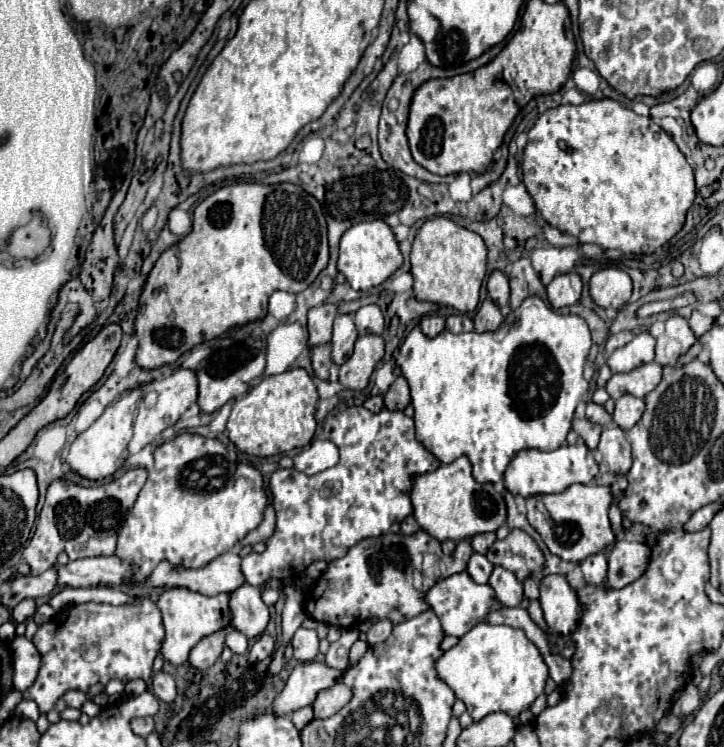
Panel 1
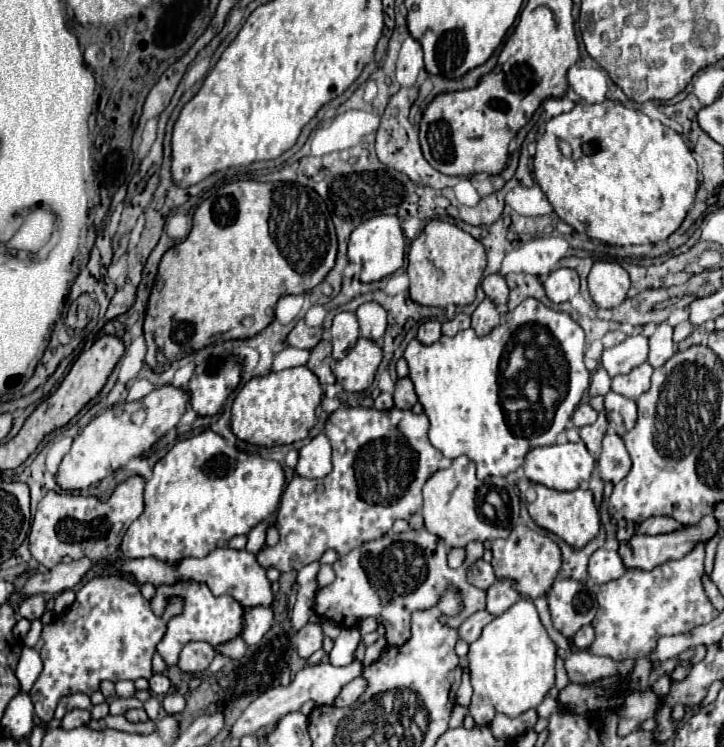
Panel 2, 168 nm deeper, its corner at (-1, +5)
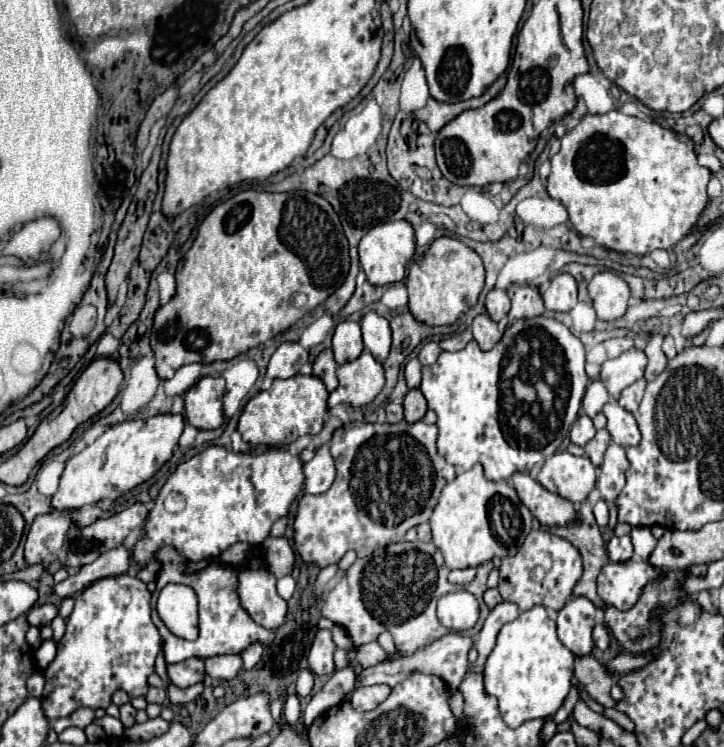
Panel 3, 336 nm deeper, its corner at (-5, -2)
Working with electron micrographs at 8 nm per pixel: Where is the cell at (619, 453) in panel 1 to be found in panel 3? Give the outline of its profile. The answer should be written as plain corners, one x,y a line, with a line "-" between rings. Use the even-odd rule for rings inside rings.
611,442
605,452
605,460
599,466
599,476
597,476
597,490
601,492
601,498
607,504
613,504
619,492
623,490
627,468
629,462
625,458
625,448

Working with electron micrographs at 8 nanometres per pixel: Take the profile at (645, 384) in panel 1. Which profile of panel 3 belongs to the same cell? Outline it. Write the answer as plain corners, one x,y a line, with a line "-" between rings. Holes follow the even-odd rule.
641,378
641,380
637,380
635,384
627,386
627,388
623,390
621,398
619,398
619,406
621,406
621,408
625,408
625,410
629,410
629,412
635,412
635,410
639,408
641,398
643,398
645,384
647,384
647,382
645,382
645,378

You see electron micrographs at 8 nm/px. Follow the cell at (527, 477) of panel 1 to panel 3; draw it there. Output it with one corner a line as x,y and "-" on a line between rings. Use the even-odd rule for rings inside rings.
559,452
545,462
537,482
549,492
579,504
595,488
595,468
587,456

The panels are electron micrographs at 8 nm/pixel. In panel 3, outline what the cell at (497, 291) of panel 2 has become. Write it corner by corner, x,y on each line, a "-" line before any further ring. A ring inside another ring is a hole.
491,290
487,294
487,302
485,302
485,308
487,308
487,314
493,322
499,322
503,316
507,316
509,312
509,296
505,290

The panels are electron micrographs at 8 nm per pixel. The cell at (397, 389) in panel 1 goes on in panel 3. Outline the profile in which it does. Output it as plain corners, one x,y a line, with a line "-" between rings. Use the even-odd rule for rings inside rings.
409,390
409,394
405,396
403,406
405,406
405,420
409,424
423,420
423,416
427,412
427,400
419,390

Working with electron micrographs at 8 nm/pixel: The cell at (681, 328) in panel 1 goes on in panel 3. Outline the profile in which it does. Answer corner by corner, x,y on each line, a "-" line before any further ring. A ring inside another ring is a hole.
655,334
651,336
651,340
645,346
645,356
647,356
647,366
645,366
645,380
651,382
655,380
667,366
667,356
661,350
663,344
663,336

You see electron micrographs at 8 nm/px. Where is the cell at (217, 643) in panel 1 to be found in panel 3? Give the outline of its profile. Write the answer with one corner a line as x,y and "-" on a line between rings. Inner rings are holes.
189,658
177,664
167,666
167,676
169,682
179,686
179,688
189,688
197,682
203,682
205,678
205,664
201,658

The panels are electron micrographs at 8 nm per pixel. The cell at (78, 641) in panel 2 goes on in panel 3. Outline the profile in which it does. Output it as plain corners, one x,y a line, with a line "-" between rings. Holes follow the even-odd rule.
129,574
109,576
93,582
75,596
75,608
67,618
67,630
57,644
57,656
43,672
43,710
53,722
69,716
77,708
107,708
115,690
125,690
131,698
145,696
147,676
155,670
161,636
151,620
151,592

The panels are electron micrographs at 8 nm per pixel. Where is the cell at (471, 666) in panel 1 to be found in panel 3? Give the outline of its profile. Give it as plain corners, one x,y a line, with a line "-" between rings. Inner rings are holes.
535,606
531,610
521,612
513,622
505,624
497,636
497,646
487,658
483,676
485,676
485,690
499,700
499,712
501,718
509,728
517,728
527,720
533,718
551,718
559,706
563,704
565,696
571,690
571,678
573,678
573,652
565,648
555,630
555,622
547,616
547,610
543,606

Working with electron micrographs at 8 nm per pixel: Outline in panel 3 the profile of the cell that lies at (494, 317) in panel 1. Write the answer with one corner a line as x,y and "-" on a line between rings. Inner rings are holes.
481,314
481,316
477,316
477,318
473,320
471,330
473,330
475,342
479,344
479,348
481,348
483,352
491,350
491,348
501,340
501,332
499,332
499,328
497,328
497,322
493,322
493,320
491,320
489,316
485,316
485,314

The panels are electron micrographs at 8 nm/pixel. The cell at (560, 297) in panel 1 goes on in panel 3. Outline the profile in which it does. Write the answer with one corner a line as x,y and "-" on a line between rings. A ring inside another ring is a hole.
557,274
543,292
545,308
553,312
569,312
577,304
577,284
571,274

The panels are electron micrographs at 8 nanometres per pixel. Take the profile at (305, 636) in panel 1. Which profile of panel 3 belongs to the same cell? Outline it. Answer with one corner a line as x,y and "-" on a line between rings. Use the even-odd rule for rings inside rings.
319,630
315,636
315,642
309,652
309,668
313,674
333,674
335,664
333,664
333,652
335,652
335,642
331,636
331,630

